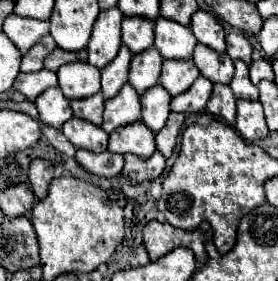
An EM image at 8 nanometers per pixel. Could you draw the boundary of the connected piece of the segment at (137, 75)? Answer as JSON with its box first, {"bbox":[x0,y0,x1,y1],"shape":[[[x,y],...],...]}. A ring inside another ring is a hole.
{"bbox":[128,46,162,94],"shape":[[[150,46],[148,50],[132,56],[132,62],[130,62],[130,80],[128,82],[134,86],[134,90],[138,94],[144,94],[148,88],[158,84],[160,66],[162,66],[160,52],[154,46]]]}

